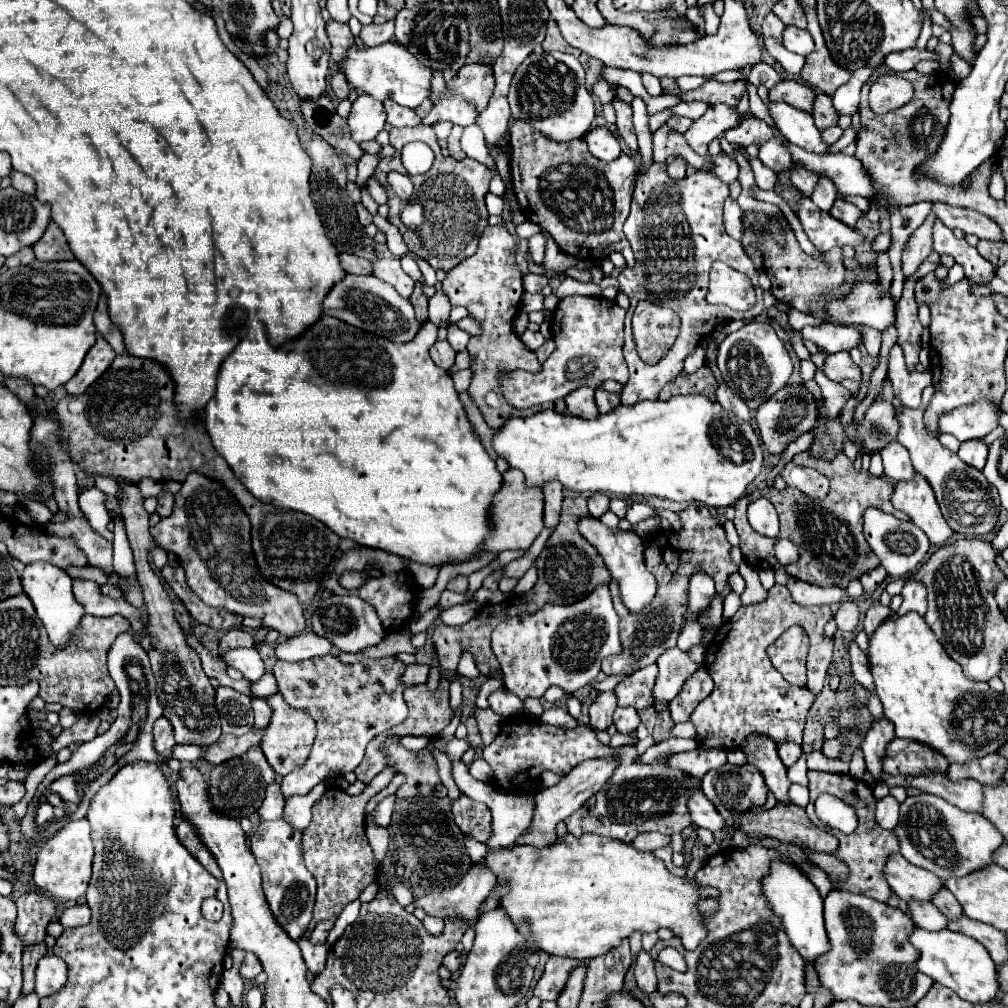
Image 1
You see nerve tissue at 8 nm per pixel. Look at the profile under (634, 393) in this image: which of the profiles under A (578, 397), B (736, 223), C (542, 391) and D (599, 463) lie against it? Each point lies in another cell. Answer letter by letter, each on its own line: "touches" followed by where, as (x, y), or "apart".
A: apart
B: touches (724, 224)
C: touches (622, 350)
D: touches (638, 401)

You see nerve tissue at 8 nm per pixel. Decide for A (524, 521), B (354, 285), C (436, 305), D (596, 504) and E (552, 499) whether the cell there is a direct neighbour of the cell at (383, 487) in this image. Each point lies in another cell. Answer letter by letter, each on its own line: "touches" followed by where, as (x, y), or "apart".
A: touches (488, 517)
B: touches (371, 331)
C: touches (433, 323)
D: apart
E: apart

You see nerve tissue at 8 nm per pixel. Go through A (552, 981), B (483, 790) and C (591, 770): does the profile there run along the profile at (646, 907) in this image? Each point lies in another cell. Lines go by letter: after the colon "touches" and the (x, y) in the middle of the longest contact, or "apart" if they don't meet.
A: touches (565, 956)
B: touches (501, 846)
C: touches (536, 846)

